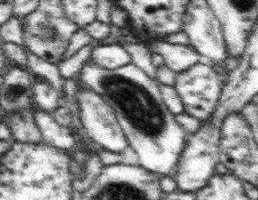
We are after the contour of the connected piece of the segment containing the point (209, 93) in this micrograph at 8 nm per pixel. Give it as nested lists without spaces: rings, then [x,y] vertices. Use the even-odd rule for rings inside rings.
[[[201,59],[178,73],[173,87],[184,104],[184,112],[203,122],[217,106],[223,82],[213,66]]]

